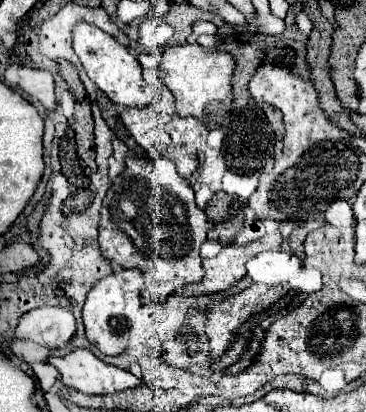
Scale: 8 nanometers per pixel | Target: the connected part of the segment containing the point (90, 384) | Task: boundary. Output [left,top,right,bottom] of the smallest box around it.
[48,348,142,394]

